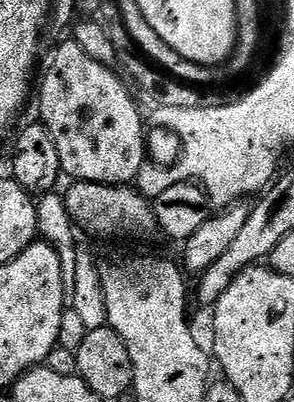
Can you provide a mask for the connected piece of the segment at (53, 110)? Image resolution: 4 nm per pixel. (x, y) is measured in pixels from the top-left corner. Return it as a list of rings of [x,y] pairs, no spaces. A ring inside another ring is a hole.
[[[73,40],[60,42],[38,66],[38,78],[40,74],[40,118],[39,121],[46,128],[46,132],[50,134],[50,140],[53,141],[54,149],[58,152],[58,160],[60,161],[60,169],[65,175],[70,176],[69,179],[77,182],[93,182],[94,184],[114,185],[128,184],[135,179],[140,167],[146,160],[146,122],[142,117],[140,119],[140,110],[136,107],[131,96],[128,95],[124,88],[123,82],[114,74],[116,73],[111,67],[103,66],[97,60],[93,60],[86,52],[79,47],[78,43]]]

